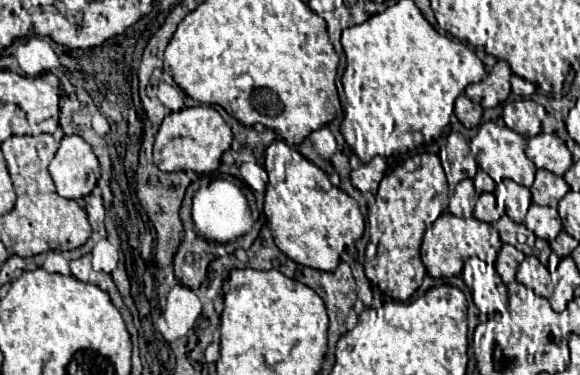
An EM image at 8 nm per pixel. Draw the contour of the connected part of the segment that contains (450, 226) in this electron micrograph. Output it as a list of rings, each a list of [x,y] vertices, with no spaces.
[[[443,213],[425,233],[423,243],[421,243],[421,261],[427,269],[427,273],[435,279],[443,279],[443,277],[453,277],[459,275],[463,269],[463,263],[467,259],[467,241],[483,241],[483,251],[489,249],[489,225],[467,225],[467,219],[457,219],[451,213]]]

